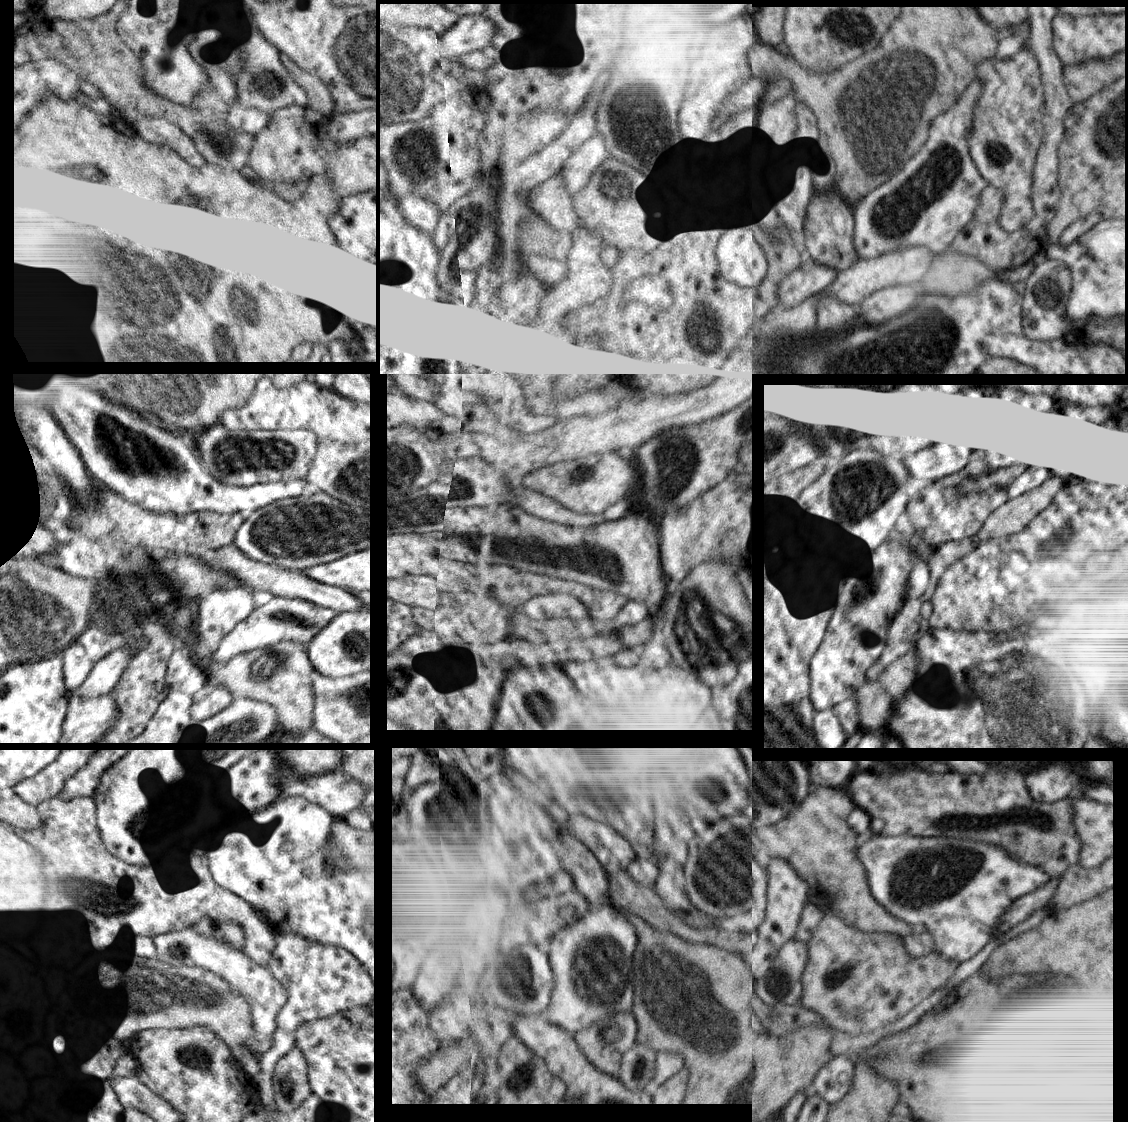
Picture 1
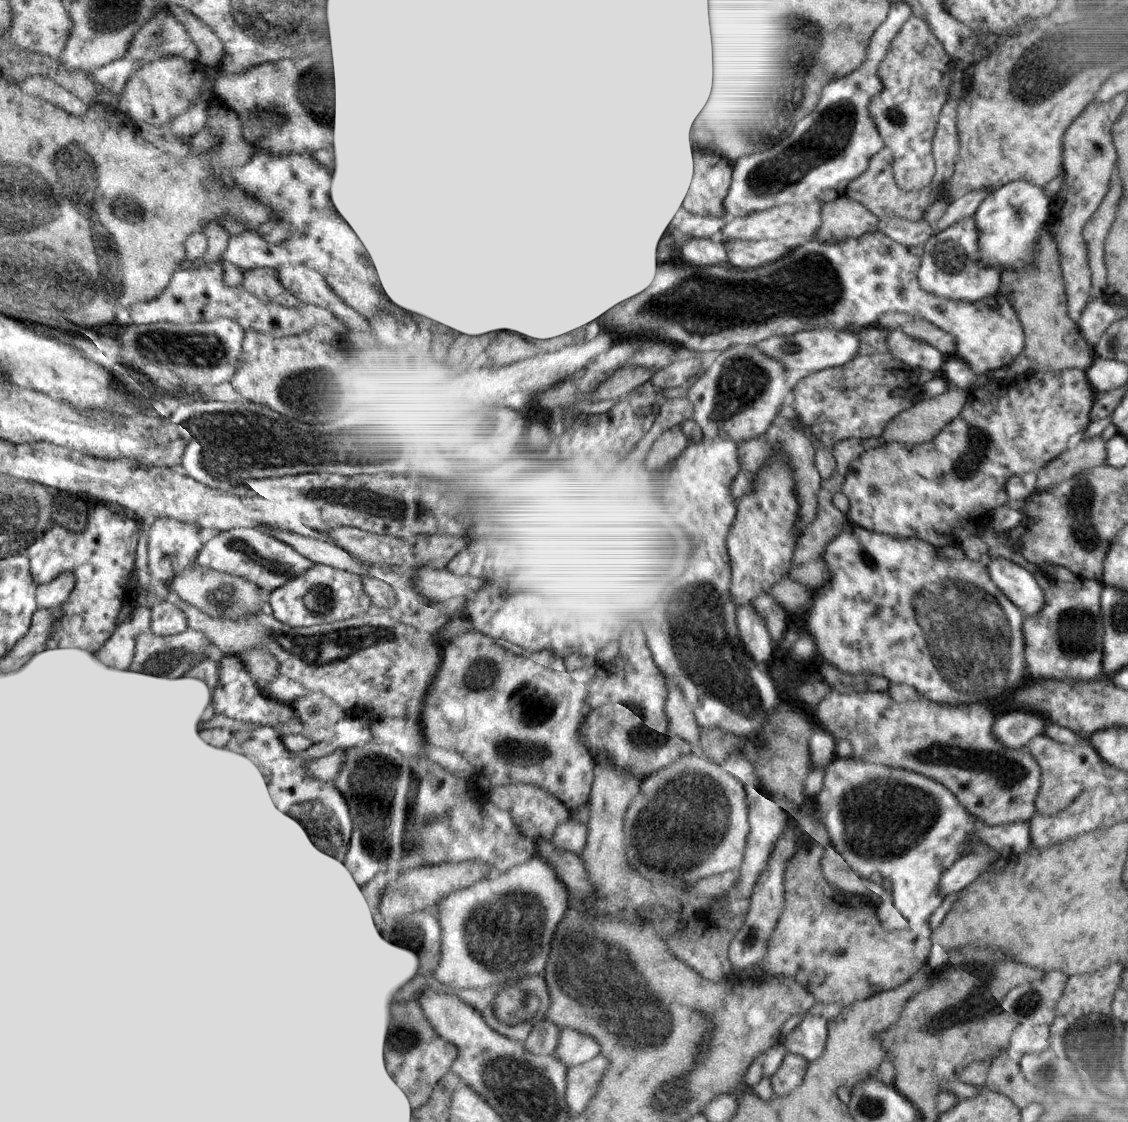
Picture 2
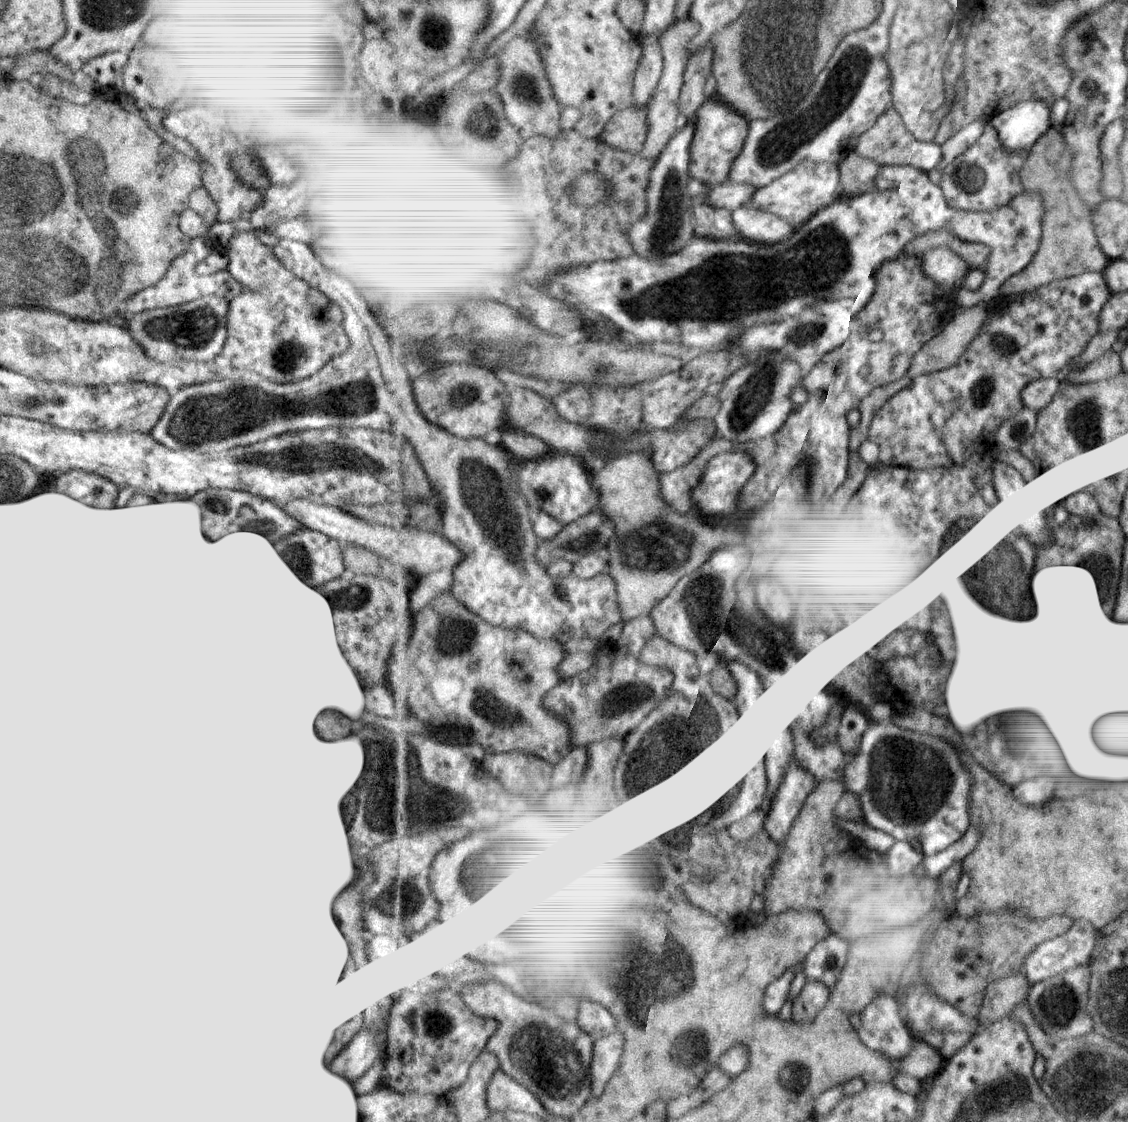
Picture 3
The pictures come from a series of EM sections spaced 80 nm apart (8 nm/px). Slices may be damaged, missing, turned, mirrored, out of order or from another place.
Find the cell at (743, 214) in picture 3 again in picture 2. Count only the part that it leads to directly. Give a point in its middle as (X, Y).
(745, 254)

